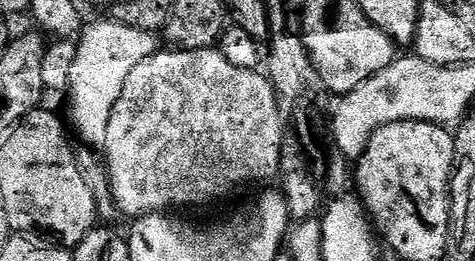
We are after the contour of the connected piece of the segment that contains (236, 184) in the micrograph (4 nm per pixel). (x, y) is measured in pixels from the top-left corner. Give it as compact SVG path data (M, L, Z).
M217 47L162 48L144 57L127 75L109 121L103 126L103 161L109 164L111 199L129 219L136 219L149 213L181 211L177 209L192 205L213 205L244 185L257 185L273 176L274 180L281 171L281 147L287 132L281 124L277 92L264 72L227 63Z

